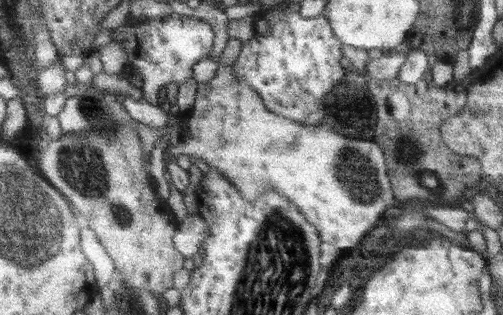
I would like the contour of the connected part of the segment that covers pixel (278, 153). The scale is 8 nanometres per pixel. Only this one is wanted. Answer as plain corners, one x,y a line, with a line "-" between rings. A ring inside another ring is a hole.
235,66
220,67
212,80
198,83
196,103
184,127
184,137
184,142
165,151
166,166
173,156
186,154
193,160
200,157
210,167
222,171
251,201
259,199
268,189
278,189
307,211
307,219
323,231
323,243
333,243
337,249
351,249
359,245
365,233
387,209
382,195
385,195
383,191
391,191
392,187
383,151
375,143
347,139
331,129
305,125
276,114
267,107
262,95
252,85
239,82

